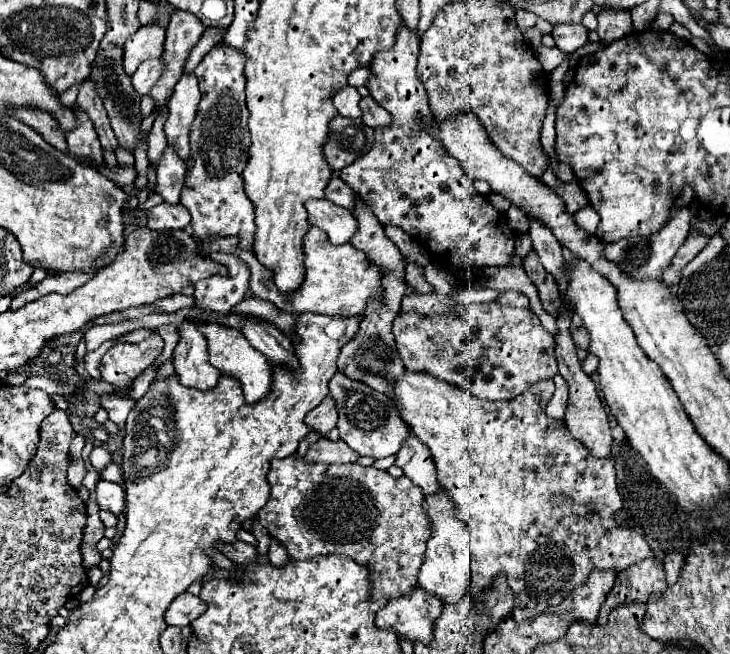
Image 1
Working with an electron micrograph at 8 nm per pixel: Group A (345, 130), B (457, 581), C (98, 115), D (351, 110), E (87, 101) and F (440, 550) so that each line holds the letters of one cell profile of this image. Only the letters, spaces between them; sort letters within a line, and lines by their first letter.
A
B F
C E
D

